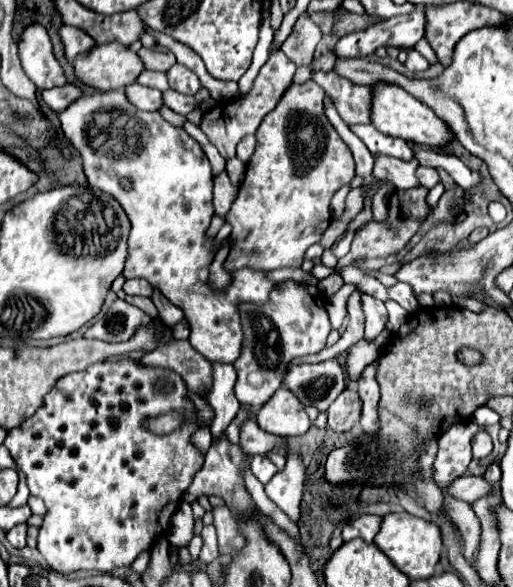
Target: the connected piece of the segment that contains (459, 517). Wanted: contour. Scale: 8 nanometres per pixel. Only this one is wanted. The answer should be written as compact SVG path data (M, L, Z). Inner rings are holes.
M444 493L444 509L450 517L450 521L458 527L462 539L464 539L464 557L468 559L468 563L472 563L474 553L478 549L478 535L480 535L480 523L470 507L470 503L452 499Z

